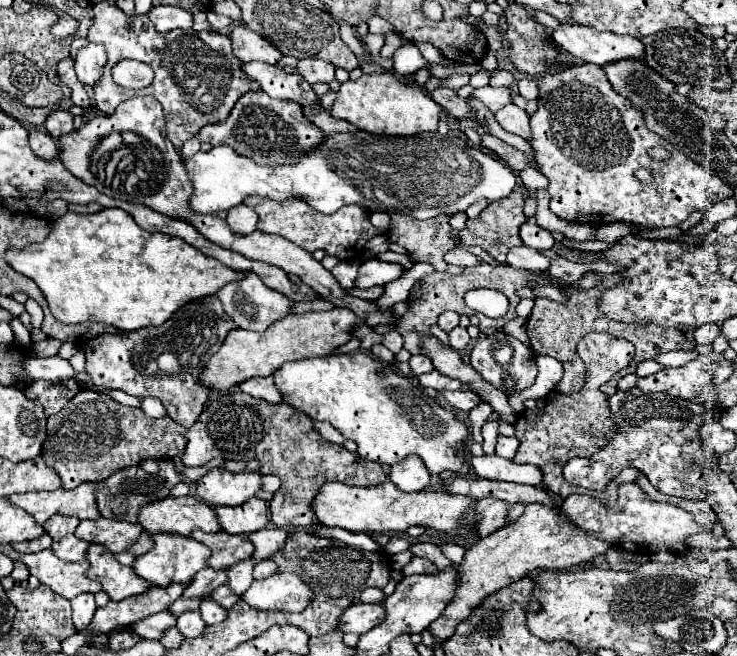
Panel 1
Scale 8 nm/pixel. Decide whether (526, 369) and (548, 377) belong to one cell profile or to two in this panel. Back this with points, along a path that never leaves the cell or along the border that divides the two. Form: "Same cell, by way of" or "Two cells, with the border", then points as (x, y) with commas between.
Two cells, with the border (509, 396), (517, 395), (534, 384), (539, 373), (536, 363), (537, 356)

